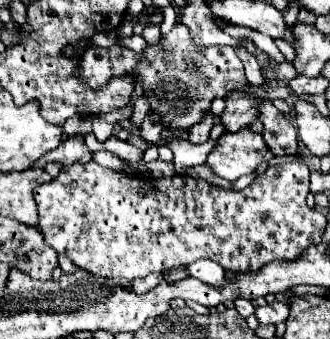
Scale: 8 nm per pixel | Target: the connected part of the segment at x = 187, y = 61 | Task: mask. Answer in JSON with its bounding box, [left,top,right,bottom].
[79,22,247,132]

